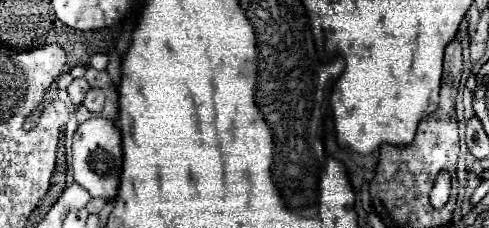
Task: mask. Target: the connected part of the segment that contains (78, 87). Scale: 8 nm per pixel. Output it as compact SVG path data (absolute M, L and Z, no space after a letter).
M84 77L74 79L74 81L68 85L68 95L70 95L72 103L74 103L74 105L80 105L80 103L84 101L84 95L86 95L88 89L90 89L90 85L88 85L88 81L86 81Z

